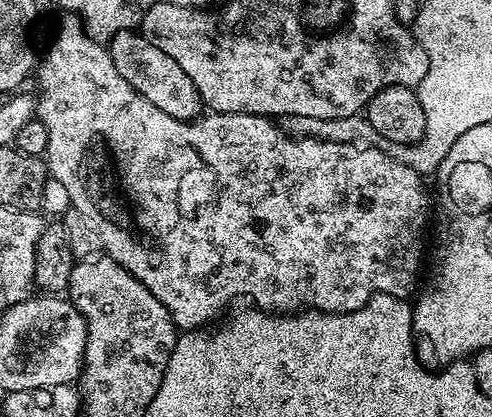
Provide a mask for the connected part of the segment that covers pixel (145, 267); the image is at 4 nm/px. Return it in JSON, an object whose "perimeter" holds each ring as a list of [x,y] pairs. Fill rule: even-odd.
{"perimeter":[[[67,20],[71,22],[63,22],[55,30],[55,39],[51,42],[51,47],[47,50],[47,55],[42,55],[41,61],[37,66],[37,75],[39,74],[39,86],[43,91],[37,94],[37,121],[45,124],[45,132],[49,132],[49,144],[47,145],[47,153],[45,161],[50,177],[56,178],[65,184],[65,189],[69,192],[69,200],[73,209],[81,212],[93,222],[94,227],[101,232],[101,240],[103,241],[103,249],[106,257],[112,258],[117,264],[121,264],[135,277],[141,280],[141,284],[145,284],[145,288],[149,288],[149,292],[155,298],[158,305],[167,309],[170,321],[175,321],[180,331],[195,332],[206,322],[214,323],[219,313],[230,304],[234,298],[252,298],[254,305],[258,309],[268,312],[278,312],[281,314],[290,314],[292,312],[322,312],[325,314],[348,314],[354,310],[359,310],[368,302],[370,298],[377,294],[392,294],[394,298],[410,299],[416,293],[419,282],[419,269],[424,269],[425,258],[423,262],[423,237],[427,234],[427,217],[430,216],[431,210],[433,214],[433,202],[427,199],[427,190],[423,187],[425,182],[424,175],[419,174],[413,167],[408,166],[402,157],[394,158],[391,154],[386,154],[383,150],[378,150],[375,146],[359,146],[355,142],[331,142],[328,138],[320,138],[318,136],[307,136],[311,138],[294,138],[291,134],[286,134],[279,126],[274,126],[270,117],[261,114],[217,114],[208,113],[206,116],[200,116],[190,122],[182,122],[173,116],[169,116],[169,112],[161,112],[161,108],[157,108],[157,104],[149,104],[149,100],[145,100],[145,96],[141,96],[133,88],[133,84],[129,84],[129,80],[125,80],[125,76],[121,76],[121,72],[117,72],[117,64],[113,64],[110,49],[102,42],[94,42],[86,30],[83,28],[82,22],[78,20]]]}

